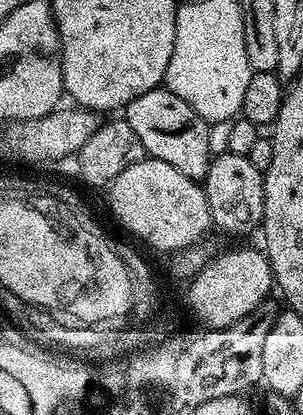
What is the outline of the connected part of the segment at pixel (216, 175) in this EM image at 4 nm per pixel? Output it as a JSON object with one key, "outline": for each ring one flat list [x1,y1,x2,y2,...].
{"outline":[[221,152,211,159,206,179,201,181,204,194,208,198,210,219,215,229,242,236,259,227,264,214,264,173,252,166,249,156]]}

